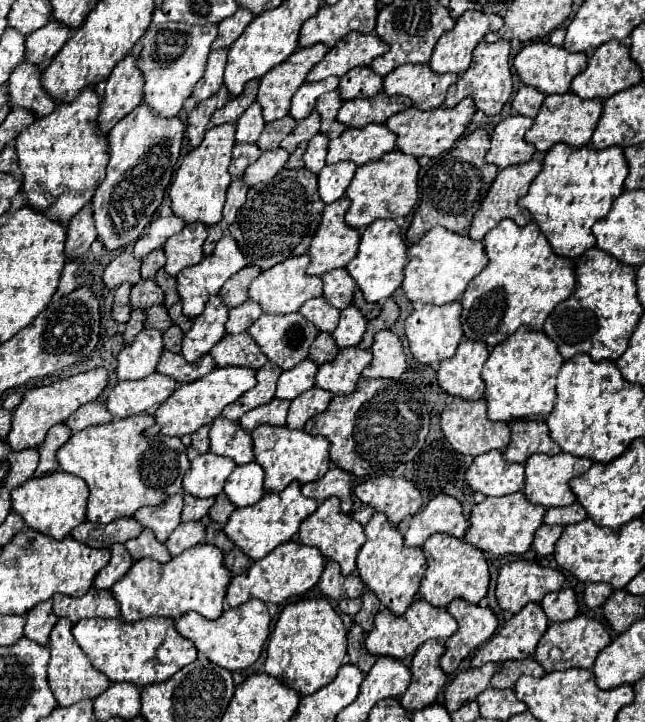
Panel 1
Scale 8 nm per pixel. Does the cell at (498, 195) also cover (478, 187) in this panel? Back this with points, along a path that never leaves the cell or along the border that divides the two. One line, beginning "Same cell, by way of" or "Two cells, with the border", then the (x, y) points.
Two cells, with the border (467, 236), (474, 213), (481, 207), (482, 201), (486, 198), (486, 193), (490, 190), (490, 185), (494, 182), (499, 170)

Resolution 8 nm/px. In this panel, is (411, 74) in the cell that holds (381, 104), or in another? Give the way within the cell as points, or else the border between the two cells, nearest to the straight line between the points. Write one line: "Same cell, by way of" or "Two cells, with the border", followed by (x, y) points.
Two cells, with the border (382, 92), (384, 92), (386, 95), (389, 95), (390, 97), (408, 97), (408, 99), (412, 101), (413, 106)

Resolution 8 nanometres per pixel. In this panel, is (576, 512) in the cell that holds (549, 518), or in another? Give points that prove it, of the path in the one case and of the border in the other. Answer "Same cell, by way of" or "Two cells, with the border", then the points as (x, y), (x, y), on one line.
Same cell, by way of (562, 511)

